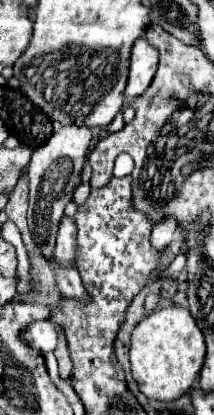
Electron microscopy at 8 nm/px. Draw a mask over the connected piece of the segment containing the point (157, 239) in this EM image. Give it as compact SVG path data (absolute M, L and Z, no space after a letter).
M165 219L159 227L155 227L151 231L151 245L153 245L155 251L163 251L165 249L165 243L175 241L177 235L179 235L177 221L175 219Z

